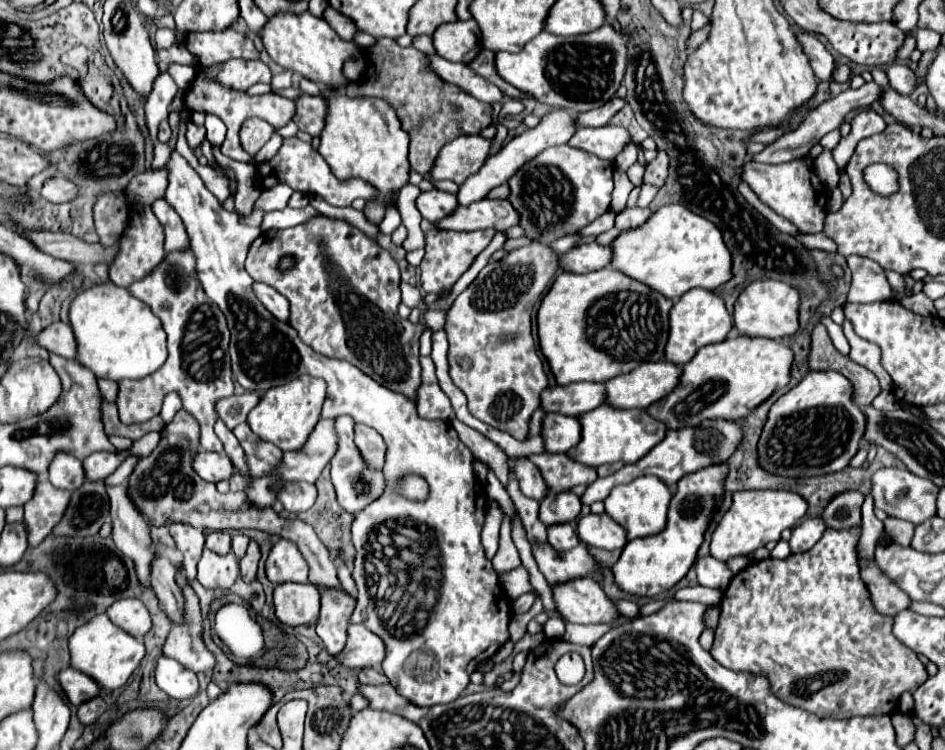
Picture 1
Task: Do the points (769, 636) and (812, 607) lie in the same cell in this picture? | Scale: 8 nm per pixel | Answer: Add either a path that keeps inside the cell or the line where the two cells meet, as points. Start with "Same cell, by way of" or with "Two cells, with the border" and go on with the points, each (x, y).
Same cell, by way of (793, 624)

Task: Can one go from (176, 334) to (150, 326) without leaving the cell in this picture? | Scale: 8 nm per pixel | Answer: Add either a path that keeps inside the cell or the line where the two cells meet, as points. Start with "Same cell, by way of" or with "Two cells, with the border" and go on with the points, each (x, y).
Two cells, with the border (157, 370), (167, 360), (167, 334), (161, 325), (161, 320), (156, 315), (153, 315), (151, 308), (146, 303), (133, 297), (131, 292)

